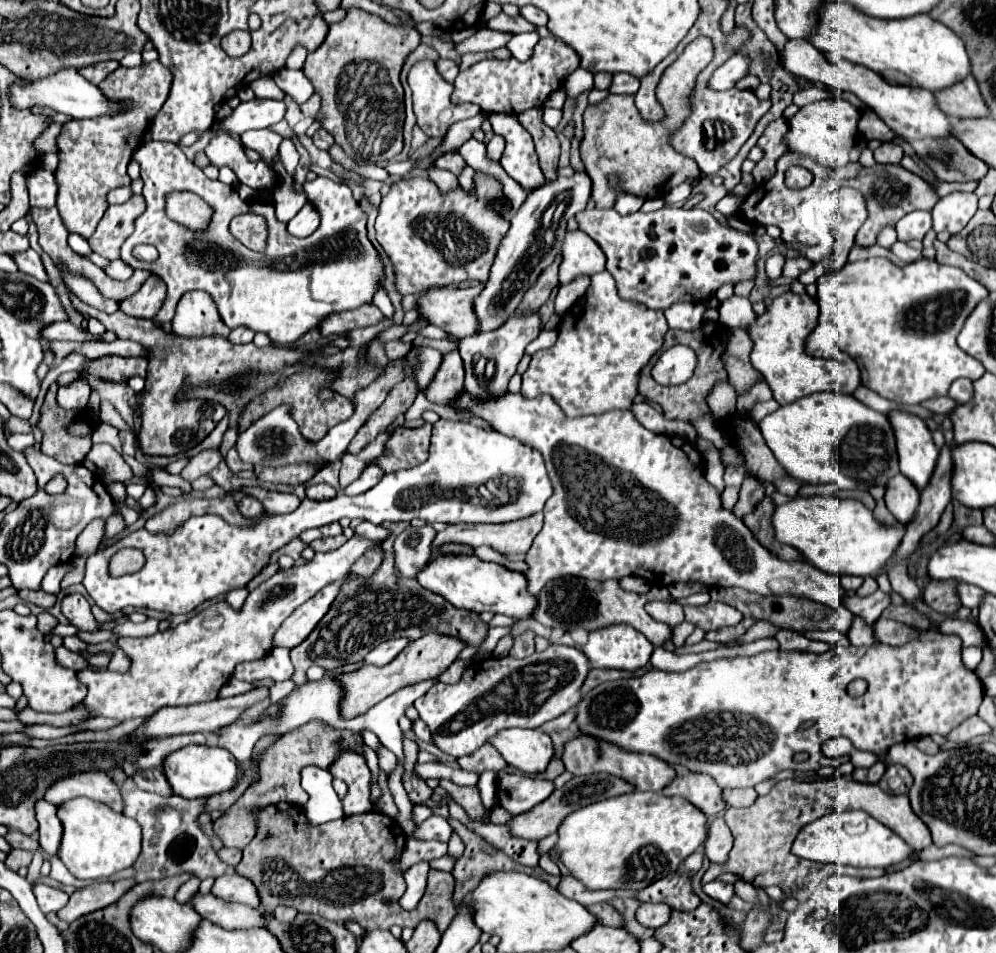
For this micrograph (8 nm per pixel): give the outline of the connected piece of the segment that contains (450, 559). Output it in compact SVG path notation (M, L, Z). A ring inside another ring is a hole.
M441 554L433 562L425 564L415 578L423 588L441 594L453 606L473 612L493 612L523 620L531 616L537 604L535 596L527 594L525 576L521 572L513 572L495 562L479 560L475 554Z

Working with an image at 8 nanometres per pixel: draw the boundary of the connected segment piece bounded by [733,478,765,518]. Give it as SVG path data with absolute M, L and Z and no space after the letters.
M745 478L739 494L741 494L741 496L739 496L739 502L737 502L735 508L733 508L733 514L737 514L737 518L743 518L745 514L753 512L753 510L755 510L753 506L765 498L761 482L755 480L755 478Z

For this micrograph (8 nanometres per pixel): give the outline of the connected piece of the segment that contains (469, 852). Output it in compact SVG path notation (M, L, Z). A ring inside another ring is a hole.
M449 818L449 824L453 826L453 830L461 836L463 844L465 844L465 854L455 862L451 874L455 878L455 890L453 890L453 904L459 906L467 896L469 896L469 890L473 890L473 882L477 882L477 878L481 878L481 874L489 874L489 870L509 870L509 872L525 872L525 874L531 874L531 876L537 876L545 882L549 882L553 888L557 888L561 876L551 876L547 872L543 872L539 866L535 868L529 868L529 866L523 866L519 862L515 862L513 858L509 858L507 854L503 854L499 848L493 850L493 844L489 844L487 840L483 840L479 834L475 834L473 830L469 830L465 824L461 824L459 820L455 818Z

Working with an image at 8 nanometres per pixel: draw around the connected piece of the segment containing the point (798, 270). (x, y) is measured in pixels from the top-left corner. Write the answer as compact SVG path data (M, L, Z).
M789 258L783 266L783 276L789 278L797 278L799 274L803 274L807 268L811 268L811 262L807 258Z

